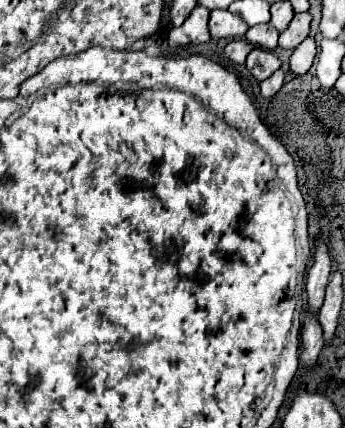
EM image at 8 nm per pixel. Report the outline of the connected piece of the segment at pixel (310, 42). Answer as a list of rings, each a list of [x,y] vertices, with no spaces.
[[[309,36],[301,46],[295,48],[295,52],[291,56],[291,72],[305,74],[311,68],[315,56],[317,56],[317,44],[315,44],[315,38]]]

